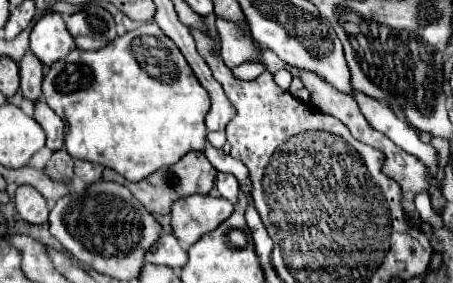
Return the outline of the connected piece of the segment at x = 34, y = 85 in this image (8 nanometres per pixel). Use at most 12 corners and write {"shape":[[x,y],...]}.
{"shape":[[33,52],[21,60],[21,92],[29,102],[43,98],[43,64]]}

